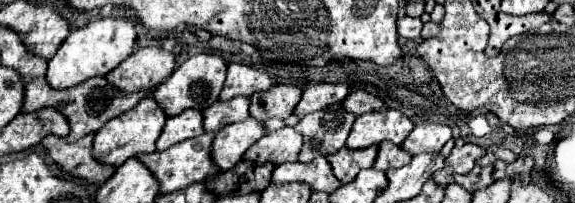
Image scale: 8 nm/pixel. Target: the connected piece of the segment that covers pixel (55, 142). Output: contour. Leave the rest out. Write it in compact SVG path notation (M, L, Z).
M93 134L83 136L81 140L69 144L65 138L59 136L47 136L41 140L41 146L49 152L51 160L67 174L87 180L91 184L103 184L111 178L115 168L97 162L91 156L93 146Z

